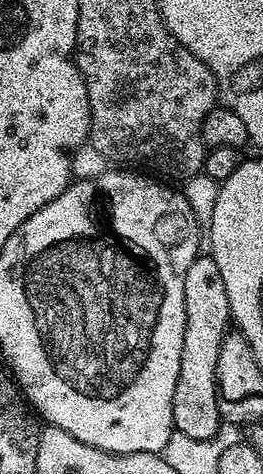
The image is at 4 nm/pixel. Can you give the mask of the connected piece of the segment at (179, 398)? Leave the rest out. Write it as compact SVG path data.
M199 254L192 266L188 266L188 274L184 274L184 314L184 350L180 350L180 374L176 378L176 394L172 394L172 422L175 432L188 434L188 438L203 440L212 438L212 434L216 434L216 430L224 422L218 409L216 358L220 354L220 346L226 333L232 328L228 290L224 290L220 266L216 266L213 256L209 254Z

